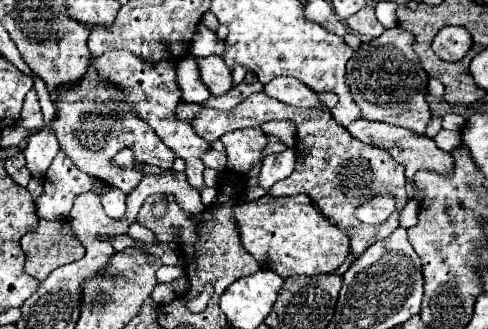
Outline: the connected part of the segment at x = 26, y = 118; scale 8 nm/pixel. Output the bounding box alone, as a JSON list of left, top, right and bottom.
[17,89,43,129]

